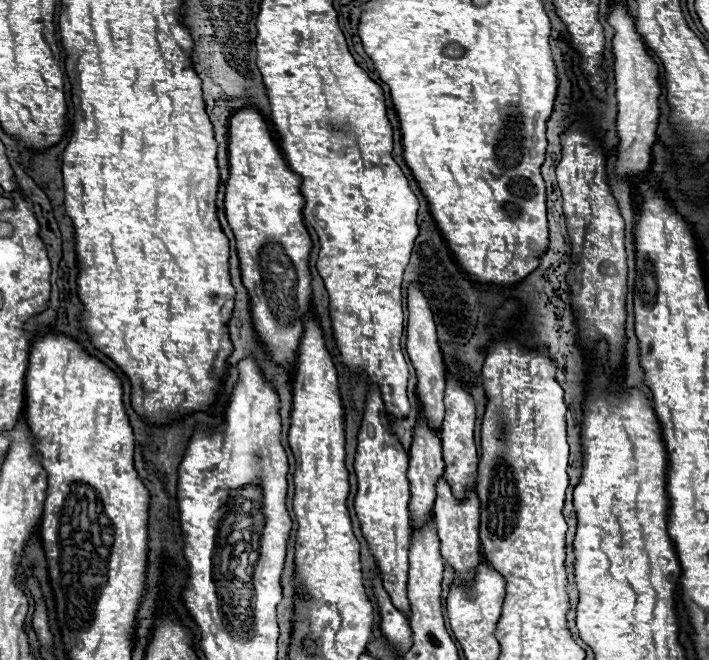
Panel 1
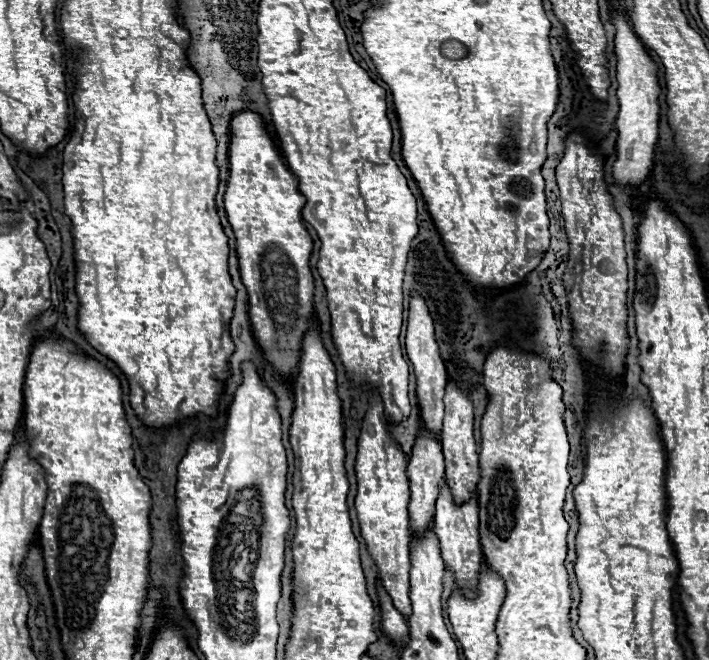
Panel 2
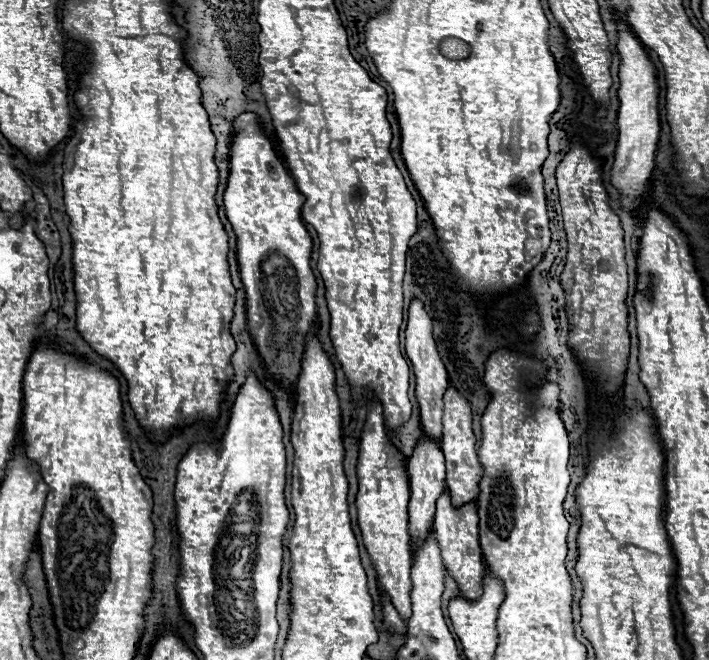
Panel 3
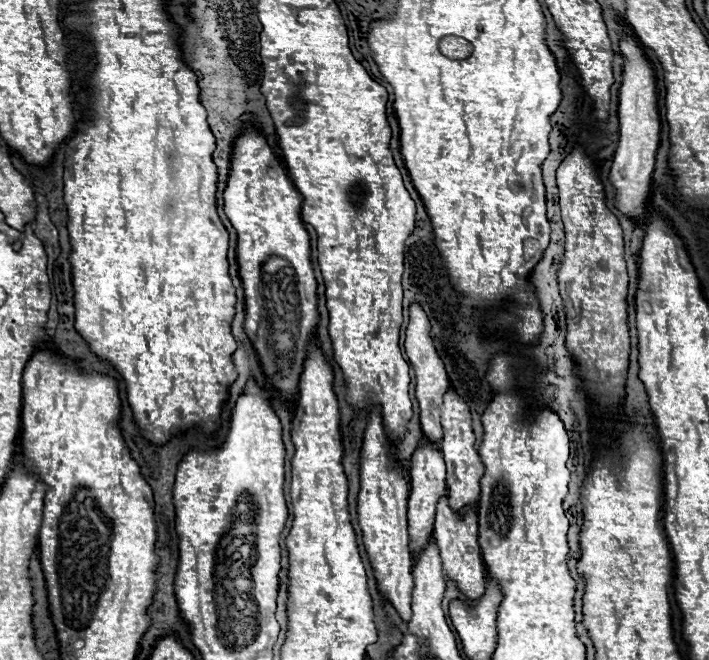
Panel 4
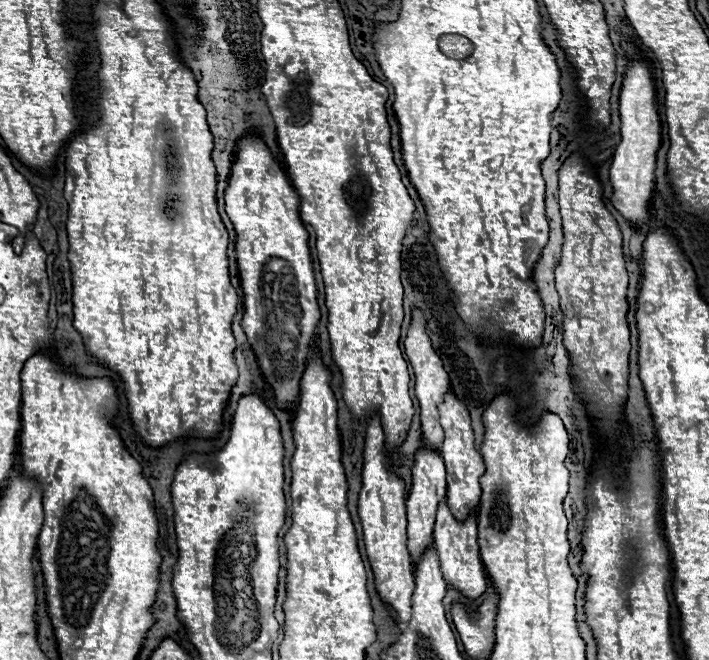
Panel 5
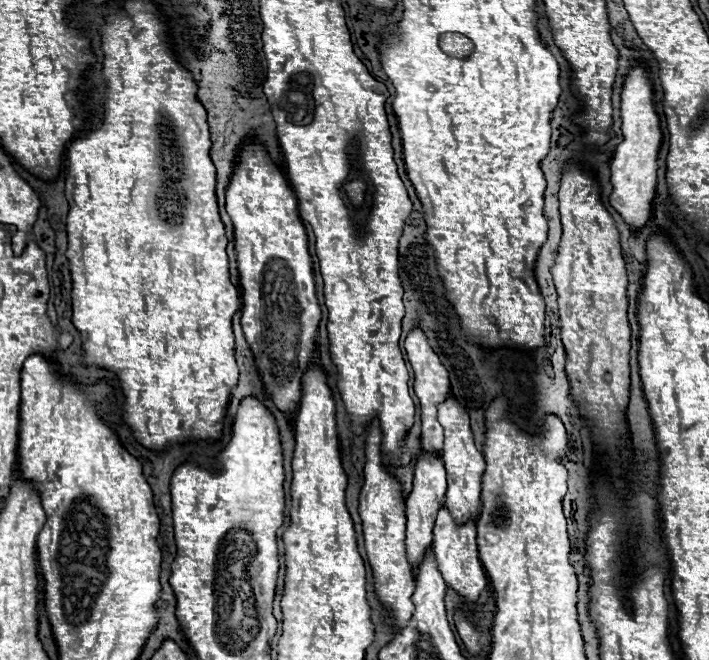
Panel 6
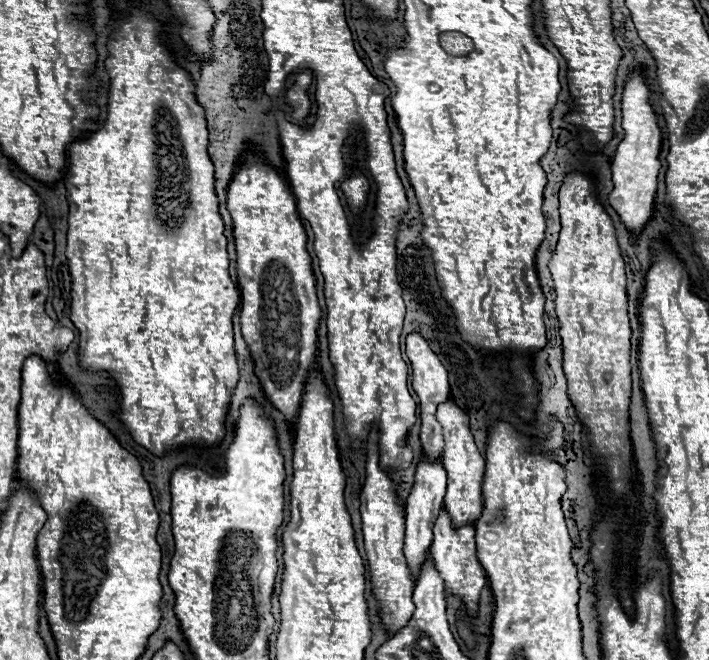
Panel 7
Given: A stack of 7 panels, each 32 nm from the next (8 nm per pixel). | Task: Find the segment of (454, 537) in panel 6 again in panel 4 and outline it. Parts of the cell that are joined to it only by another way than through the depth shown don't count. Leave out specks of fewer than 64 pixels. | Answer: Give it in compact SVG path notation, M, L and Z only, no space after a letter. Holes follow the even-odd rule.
M442 496L438 502L438 510L436 510L436 524L434 524L434 540L438 544L440 550L440 558L442 558L442 568L448 580L456 582L458 590L470 598L476 600L484 594L484 586L486 586L486 570L484 570L484 562L480 558L480 546L478 546L478 516L474 508L466 508L464 516L458 518L450 506L448 506L448 498Z

